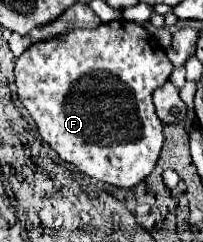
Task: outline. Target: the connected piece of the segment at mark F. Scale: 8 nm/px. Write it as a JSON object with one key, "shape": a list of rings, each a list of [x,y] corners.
{"shape":[[[114,20],[114,22],[108,22],[108,24],[100,24],[98,28],[94,30],[76,30],[76,32],[68,32],[66,36],[60,36],[56,40],[48,40],[48,42],[38,42],[38,44],[32,44],[18,60],[16,60],[16,87],[17,95],[20,98],[20,102],[24,104],[24,108],[30,112],[30,116],[34,118],[36,126],[38,126],[38,132],[40,136],[44,138],[44,142],[48,142],[56,152],[58,156],[76,166],[82,174],[94,178],[94,180],[100,180],[104,184],[112,184],[112,186],[118,186],[118,188],[132,188],[136,184],[140,184],[156,166],[156,160],[160,156],[160,150],[162,150],[162,142],[164,142],[164,134],[162,134],[162,124],[160,124],[160,118],[156,116],[154,112],[154,104],[152,104],[152,92],[156,88],[160,88],[172,74],[172,62],[168,60],[166,52],[162,48],[158,48],[158,42],[154,40],[154,36],[144,28],[144,26],[136,26],[136,24],[128,24],[128,22],[120,22],[120,20]]]}

